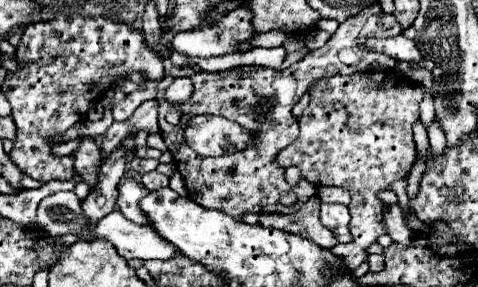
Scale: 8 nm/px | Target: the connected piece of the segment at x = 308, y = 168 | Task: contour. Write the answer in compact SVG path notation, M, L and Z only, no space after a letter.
M357 72L357 74L335 74L315 82L309 88L311 102L303 110L299 118L299 136L277 156L277 164L281 168L297 166L301 176L315 186L341 186L349 190L349 230L353 240L333 248L333 254L341 256L349 270L357 270L367 260L367 248L383 234L387 234L387 226L383 224L385 202L377 196L387 190L389 184L407 178L411 166L415 164L417 146L413 140L413 124L419 120L419 102L423 100L423 88L417 84L409 84L399 78L395 72Z

